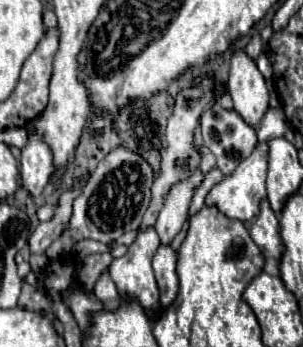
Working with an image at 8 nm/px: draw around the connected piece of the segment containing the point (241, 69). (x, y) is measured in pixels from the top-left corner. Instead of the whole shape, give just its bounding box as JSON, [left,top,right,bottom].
[227,51,269,129]

